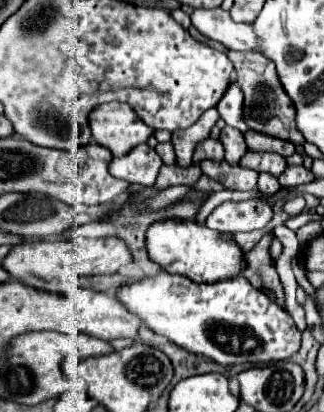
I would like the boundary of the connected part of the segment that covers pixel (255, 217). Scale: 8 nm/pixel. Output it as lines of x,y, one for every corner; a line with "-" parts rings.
227,201
219,205
205,225
209,229
215,229
219,233
241,233
241,231
255,231
267,227
267,223
273,219
273,209
265,201

